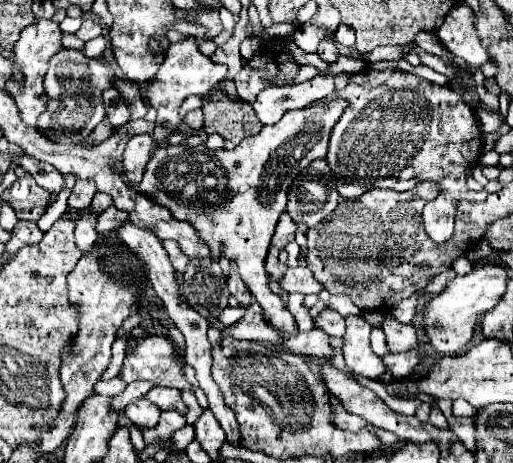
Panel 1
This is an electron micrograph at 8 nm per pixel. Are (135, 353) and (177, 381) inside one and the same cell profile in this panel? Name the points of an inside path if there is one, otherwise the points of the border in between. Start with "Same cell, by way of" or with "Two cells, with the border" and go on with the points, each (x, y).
Same cell, by way of (168, 362)

